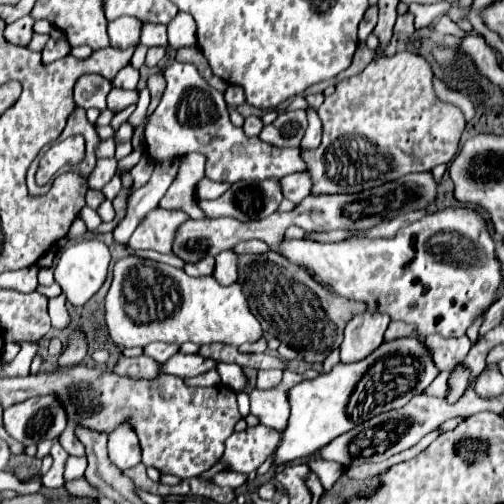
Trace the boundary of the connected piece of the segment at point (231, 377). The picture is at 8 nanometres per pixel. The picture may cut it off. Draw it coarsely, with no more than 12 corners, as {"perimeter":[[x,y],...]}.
{"perimeter":[[219,363],[221,383],[241,391],[247,385],[243,369],[233,363]]}

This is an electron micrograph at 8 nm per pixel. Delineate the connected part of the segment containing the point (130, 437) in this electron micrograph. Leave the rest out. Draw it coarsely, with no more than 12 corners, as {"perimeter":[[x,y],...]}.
{"perimeter":[[109,435],[109,459],[121,471],[141,463],[137,435]]}

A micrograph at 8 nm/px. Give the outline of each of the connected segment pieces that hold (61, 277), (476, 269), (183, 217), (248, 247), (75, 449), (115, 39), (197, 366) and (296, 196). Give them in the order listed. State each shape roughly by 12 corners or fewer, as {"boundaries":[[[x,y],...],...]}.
{"boundaries":[[[79,239],[61,251],[55,281],[73,307],[107,279],[109,247]],[[469,207],[275,247],[369,311],[461,337],[501,283]],[[153,209],[129,239],[131,249],[169,253],[189,215]],[[263,241],[239,243],[235,253],[263,253],[269,247]],[[69,427],[59,435],[59,443],[69,455],[85,455],[83,443]],[[119,17],[107,27],[109,43],[127,49],[139,43],[141,21]],[[177,353],[159,367],[159,375],[179,379],[215,369],[213,359]],[[311,175],[283,177],[283,197],[297,205],[311,195]]]}

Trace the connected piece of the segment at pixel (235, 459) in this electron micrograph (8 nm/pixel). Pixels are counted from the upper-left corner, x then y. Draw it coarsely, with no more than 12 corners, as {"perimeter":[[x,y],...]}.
{"perimeter":[[263,425],[225,441],[229,471],[251,473],[277,449],[281,435]]}

